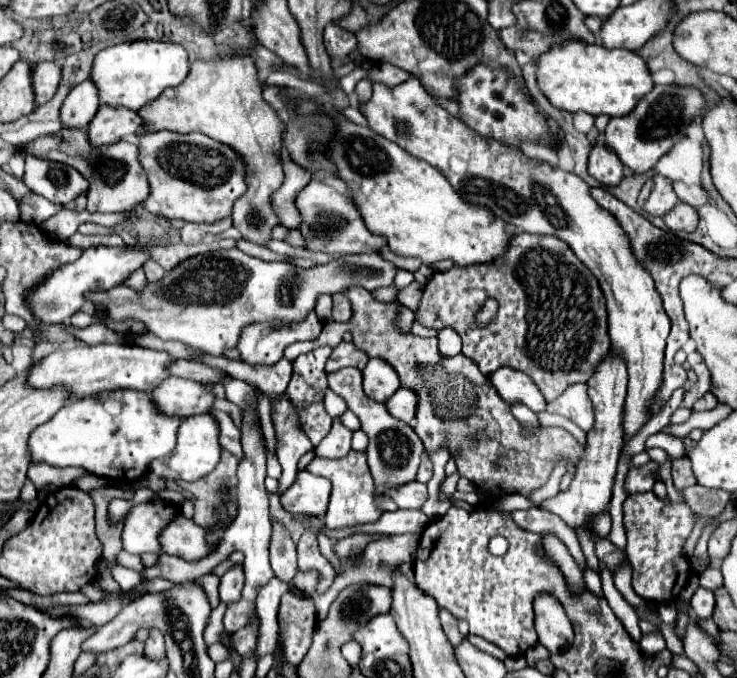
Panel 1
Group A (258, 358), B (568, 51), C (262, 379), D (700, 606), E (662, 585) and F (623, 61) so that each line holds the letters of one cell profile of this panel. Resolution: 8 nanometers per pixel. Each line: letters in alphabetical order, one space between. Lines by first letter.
A
B F
C
D
E

